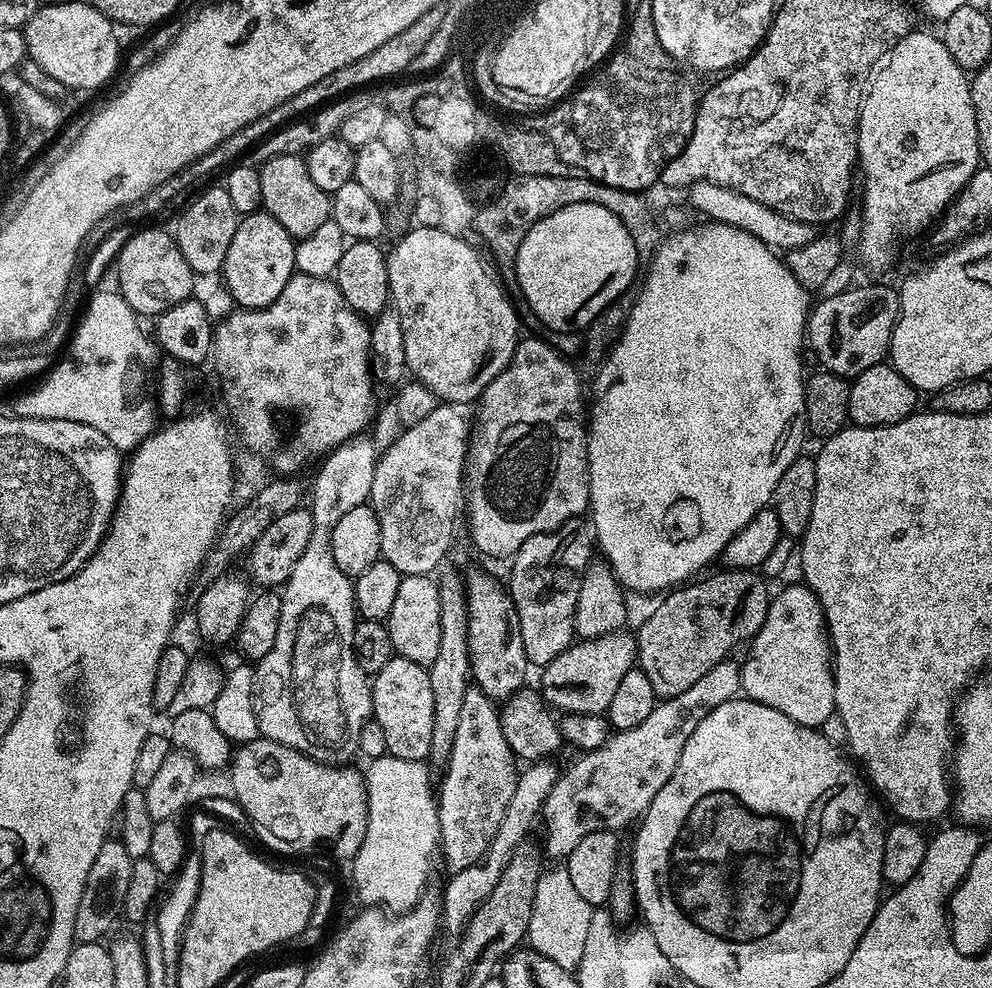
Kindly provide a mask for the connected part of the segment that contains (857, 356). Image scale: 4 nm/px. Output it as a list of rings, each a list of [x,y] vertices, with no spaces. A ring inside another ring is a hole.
[[[872,284],[869,288],[848,288],[826,297],[809,311],[806,340],[827,371],[835,376],[855,378],[862,370],[885,363],[899,316],[900,294],[895,287]]]

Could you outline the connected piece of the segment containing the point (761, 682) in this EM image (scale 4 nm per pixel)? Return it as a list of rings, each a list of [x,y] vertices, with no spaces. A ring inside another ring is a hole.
[[[797,582],[781,589],[771,597],[766,622],[747,645],[748,657],[740,664],[740,687],[747,699],[770,706],[802,726],[820,730],[826,718],[836,712],[824,611],[807,584]]]

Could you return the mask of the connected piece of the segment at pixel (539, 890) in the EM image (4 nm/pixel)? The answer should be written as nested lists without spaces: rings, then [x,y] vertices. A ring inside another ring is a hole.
[[[567,867],[545,869],[535,887],[534,906],[531,907],[530,926],[526,937],[529,947],[544,957],[556,962],[558,966],[575,971],[581,964],[582,953],[586,946],[587,931],[594,911],[571,883]]]

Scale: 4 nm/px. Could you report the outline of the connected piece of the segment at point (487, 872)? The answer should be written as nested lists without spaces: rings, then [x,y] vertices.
[[[551,759],[537,760],[529,763],[525,772],[523,769],[519,773],[514,795],[506,806],[506,814],[502,814],[502,822],[498,822],[498,830],[494,830],[494,838],[490,838],[488,849],[470,866],[457,868],[451,873],[452,877],[442,891],[442,924],[453,934],[464,931],[465,924],[478,911],[480,903],[490,894],[490,890],[494,890],[494,886],[498,886],[498,878],[502,878],[502,870],[510,862],[514,850],[529,839],[528,831],[535,820],[537,823],[558,775],[558,768],[552,763]]]

